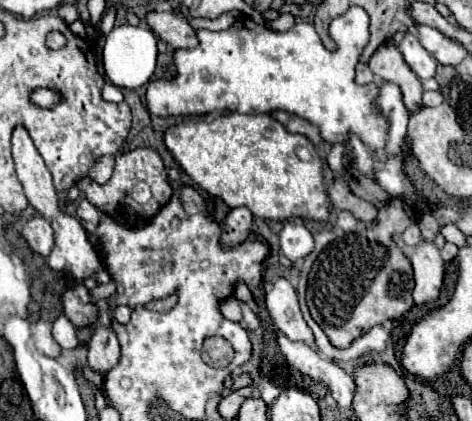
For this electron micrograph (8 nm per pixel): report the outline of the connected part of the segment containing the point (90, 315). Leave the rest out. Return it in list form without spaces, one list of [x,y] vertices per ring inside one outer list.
[[[76,284],[72,288],[68,288],[62,294],[62,306],[64,306],[64,314],[66,318],[74,324],[74,326],[86,326],[88,322],[92,322],[96,318],[96,306],[90,302],[88,290],[82,284]]]

